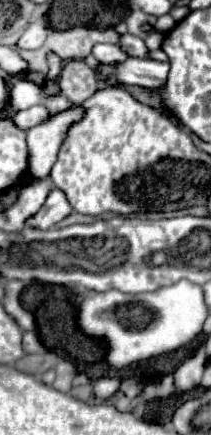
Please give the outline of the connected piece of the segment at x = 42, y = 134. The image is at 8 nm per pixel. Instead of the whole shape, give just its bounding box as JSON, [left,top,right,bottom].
[27,105,85,179]

